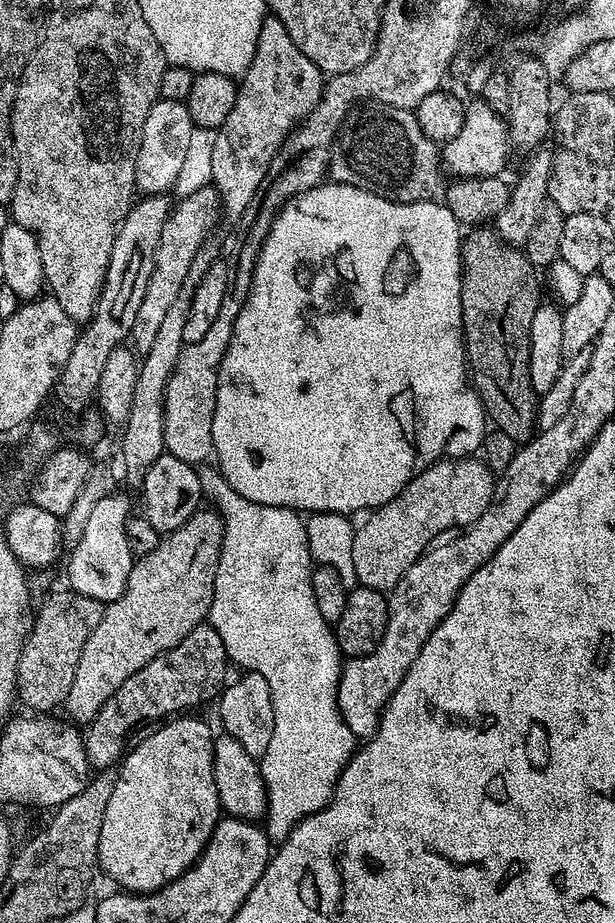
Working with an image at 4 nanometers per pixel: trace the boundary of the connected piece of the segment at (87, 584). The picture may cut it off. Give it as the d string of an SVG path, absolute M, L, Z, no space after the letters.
M109 494L102 498L102 502L98 502L94 510L90 510L86 530L82 530L82 538L71 545L72 557L68 560L67 583L71 590L101 602L119 599L124 592L127 578L130 577L134 561L126 542L126 522L133 511L132 504L126 497L116 495Z

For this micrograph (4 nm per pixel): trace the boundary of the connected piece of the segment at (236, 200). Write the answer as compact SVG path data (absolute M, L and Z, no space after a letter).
M265 15L258 30L254 58L236 90L234 110L230 110L226 122L215 129L210 184L219 196L220 212L236 220L251 204L253 207L284 141L301 120L308 118L314 106L318 106L325 83L325 73L294 46L294 38L286 34L286 26L282 26L277 16Z

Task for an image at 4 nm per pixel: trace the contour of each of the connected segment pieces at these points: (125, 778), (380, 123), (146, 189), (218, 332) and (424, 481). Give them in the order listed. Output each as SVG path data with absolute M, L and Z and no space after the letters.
M180 714L175 718L169 719L167 722L161 723L159 727L160 726L161 728L158 729L157 732L150 733L133 752L131 749L131 751L123 757L116 774L114 794L110 794L110 802L106 802L106 814L102 818L102 834L98 838L98 850L96 851L98 864L102 872L104 868L105 874L116 883L113 885L119 886L125 892L151 894L165 888L171 880L178 878L189 868L193 862L194 853L201 846L207 844L208 840L212 837L212 831L216 828L217 821L222 818L218 790L214 786L214 766L212 765L214 732L211 732L211 730L208 729L207 722L199 720L196 714Z
M383 106L365 108L368 109L361 114L357 124L352 124L349 128L347 125L337 135L328 163L328 176L337 184L349 184L385 196L387 200L396 200L399 204L413 204L433 199L437 195L436 183L440 180L440 172L442 173L442 160L438 155L438 145L426 138L426 134L422 134L422 126L418 126L415 111Z
M159 99L152 105L142 126L140 149L136 155L137 193L164 194L173 187L182 165L185 164L185 153L189 149L189 137L193 127L190 110L185 101Z
M228 294L222 298L222 306L218 306L218 314L214 322L210 322L210 330L198 338L193 344L185 343L178 354L178 362L174 366L164 391L164 447L167 455L182 458L182 462L200 466L204 460L213 455L212 427L214 426L214 406L216 405L216 383L220 373L220 363L230 346L230 338L234 334L234 322L242 310L240 296Z
M441 458L431 464L425 472L417 472L412 481L394 499L386 502L380 508L369 511L363 517L363 519L365 518L364 525L359 525L356 528L356 537L354 538L354 570L357 581L363 587L373 588L383 593L395 589L402 574L406 574L406 570L410 570L410 566L414 566L414 562L428 551L433 541L453 530L467 529L469 524L473 524L487 510L494 491L492 469L480 458L448 459Z

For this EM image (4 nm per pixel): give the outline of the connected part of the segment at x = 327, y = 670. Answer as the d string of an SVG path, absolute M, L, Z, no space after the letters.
M204 466L199 469L200 490L205 497L208 496L217 512L224 520L224 537L222 538L222 550L218 558L216 567L216 577L214 578L214 594L212 595L212 608L208 611L207 619L210 621L214 630L218 630L218 638L222 638L222 646L226 646L226 654L233 665L236 664L244 672L257 672L266 678L266 686L270 686L270 698L274 702L274 735L270 737L270 746L266 746L264 755L259 757L260 773L264 779L264 785L268 791L268 810L266 813L266 831L269 841L282 842L292 833L292 827L305 820L310 814L321 812L328 807L328 801L332 798L332 792L336 788L336 779L340 776L348 759L358 747L358 739L351 730L350 726L343 720L336 704L336 688L339 686L340 671L342 667L342 653L336 644L336 633L330 624L324 620L318 610L318 602L314 598L312 589L312 573L314 571L314 561L308 543L306 542L306 530L304 520L299 511L290 508L279 508L278 506L266 506L258 502L250 502L250 498L242 498L228 485L228 479L222 475L219 467Z

